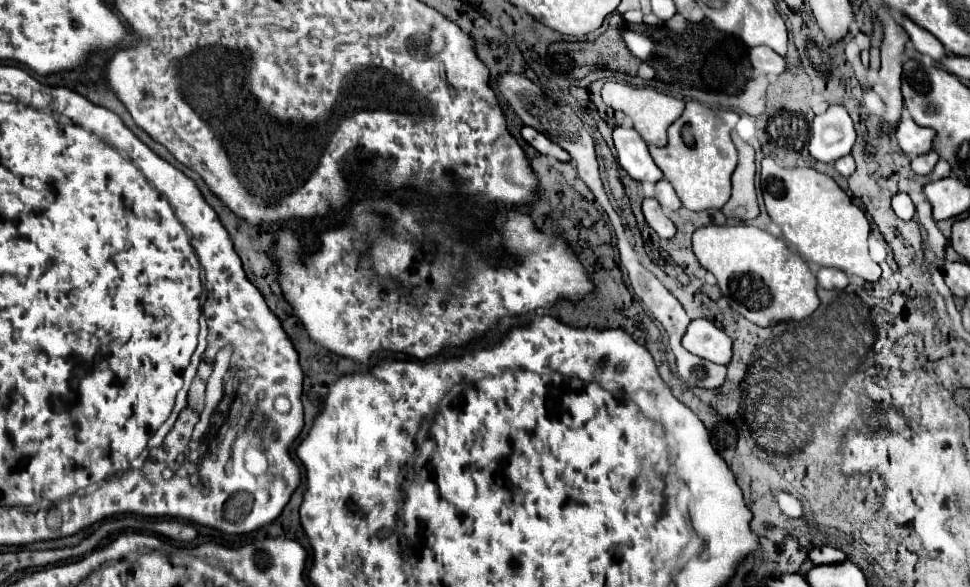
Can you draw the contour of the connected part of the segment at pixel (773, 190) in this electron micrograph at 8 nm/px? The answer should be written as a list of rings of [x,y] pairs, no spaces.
[[[766,157],[762,159],[762,197],[772,221],[782,227],[786,241],[806,261],[818,263],[822,267],[836,267],[836,269],[842,269],[846,275],[856,275],[872,283],[880,279],[880,267],[868,255],[866,239],[870,233],[870,223],[866,215],[852,203],[852,199],[836,185],[832,177],[818,173],[816,169],[800,169],[800,167],[784,169],[784,167],[778,167],[770,157]]]

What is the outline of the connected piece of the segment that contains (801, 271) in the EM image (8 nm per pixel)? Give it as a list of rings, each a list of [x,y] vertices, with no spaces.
[[[714,225],[694,231],[692,241],[700,265],[718,279],[722,297],[748,321],[770,327],[782,321],[802,321],[818,309],[816,277],[808,269],[808,263],[788,249],[784,239],[752,225]]]

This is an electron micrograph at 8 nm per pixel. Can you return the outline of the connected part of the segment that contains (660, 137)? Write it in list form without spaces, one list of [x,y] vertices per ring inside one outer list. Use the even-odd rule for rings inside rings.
[[[606,81],[604,87],[602,87],[602,99],[604,99],[604,103],[608,107],[626,113],[634,121],[634,129],[640,133],[640,137],[648,145],[656,145],[656,147],[666,145],[666,129],[668,129],[668,125],[674,123],[684,111],[684,103],[680,99],[664,95],[664,93],[652,89],[652,87],[632,87],[632,85],[626,85],[626,83]]]

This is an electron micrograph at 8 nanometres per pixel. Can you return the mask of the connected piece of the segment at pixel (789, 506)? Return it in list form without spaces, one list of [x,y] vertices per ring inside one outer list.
[[[776,493],[776,499],[778,499],[778,505],[780,505],[784,515],[788,515],[792,519],[802,519],[804,517],[804,507],[794,495],[790,495],[790,493]]]

